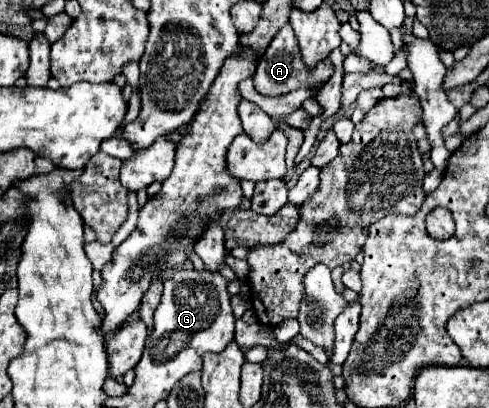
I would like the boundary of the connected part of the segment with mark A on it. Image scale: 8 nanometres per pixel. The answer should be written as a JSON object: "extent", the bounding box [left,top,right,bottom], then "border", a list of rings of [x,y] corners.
{"extent":[253,25,335,97],"border":[[[285,25],[275,37],[273,41],[269,43],[267,51],[261,55],[259,63],[257,63],[257,75],[253,77],[255,81],[255,89],[261,93],[261,95],[267,95],[267,97],[277,97],[277,95],[285,95],[285,93],[291,93],[295,89],[315,89],[315,87],[323,87],[331,75],[333,75],[335,67],[329,59],[323,59],[319,61],[313,69],[305,67],[303,59],[301,59],[301,51],[299,51],[299,41],[293,33],[293,29],[289,25]]]}

